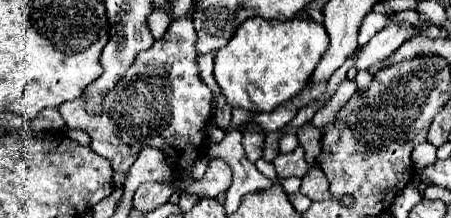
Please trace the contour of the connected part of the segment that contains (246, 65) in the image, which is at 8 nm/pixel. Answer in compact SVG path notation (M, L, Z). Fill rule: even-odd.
M249 18L245 20L233 38L215 52L215 80L221 86L223 96L231 108L245 108L251 112L273 112L283 102L295 98L303 86L309 82L315 66L319 64L323 52L329 46L329 38L325 28L315 20L293 18L293 20L263 20L263 18Z

